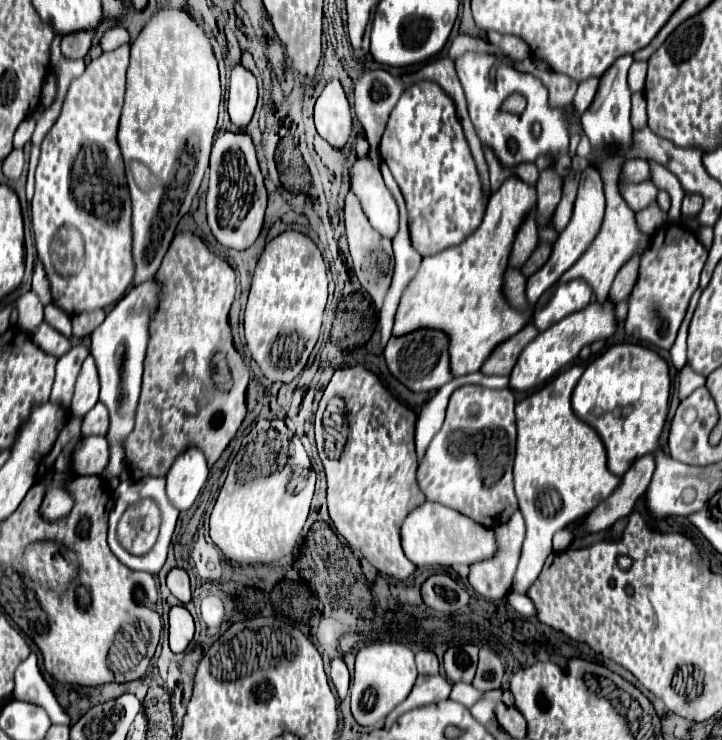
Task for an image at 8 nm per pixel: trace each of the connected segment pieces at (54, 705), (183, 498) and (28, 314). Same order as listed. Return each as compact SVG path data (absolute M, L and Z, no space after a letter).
M30 654L18 668L16 668L16 686L14 686L14 696L22 696L22 700L32 702L42 706L52 724L70 724L68 714L60 708L54 692L42 678L38 670L38 658L36 654Z
M198 448L180 454L166 474L166 494L178 510L188 510L208 478L206 458Z
M26 292L26 294L18 296L16 306L18 306L18 312L20 312L18 326L22 330L30 332L44 322L44 306L40 304L40 300L34 292Z

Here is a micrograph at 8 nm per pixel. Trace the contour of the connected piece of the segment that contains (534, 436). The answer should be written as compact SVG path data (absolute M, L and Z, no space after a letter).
M572 366L516 404L518 442L514 458L514 488L526 520L526 540L512 584L512 592L516 594L526 594L538 580L548 554L553 553L554 532L588 514L622 482L620 476L610 474L606 468L606 450L600 436L572 410L570 398L582 372L582 366Z

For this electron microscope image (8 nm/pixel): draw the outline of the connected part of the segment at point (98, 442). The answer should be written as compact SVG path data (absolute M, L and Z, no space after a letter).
M86 436L78 450L74 452L74 466L78 466L78 476L102 474L108 462L108 442L104 436Z

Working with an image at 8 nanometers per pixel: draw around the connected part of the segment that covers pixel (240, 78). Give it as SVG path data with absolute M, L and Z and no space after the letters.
M242 64L234 66L228 84L226 110L236 128L246 128L250 124L254 116L256 100L258 100L258 88L256 88L254 74L246 70Z

